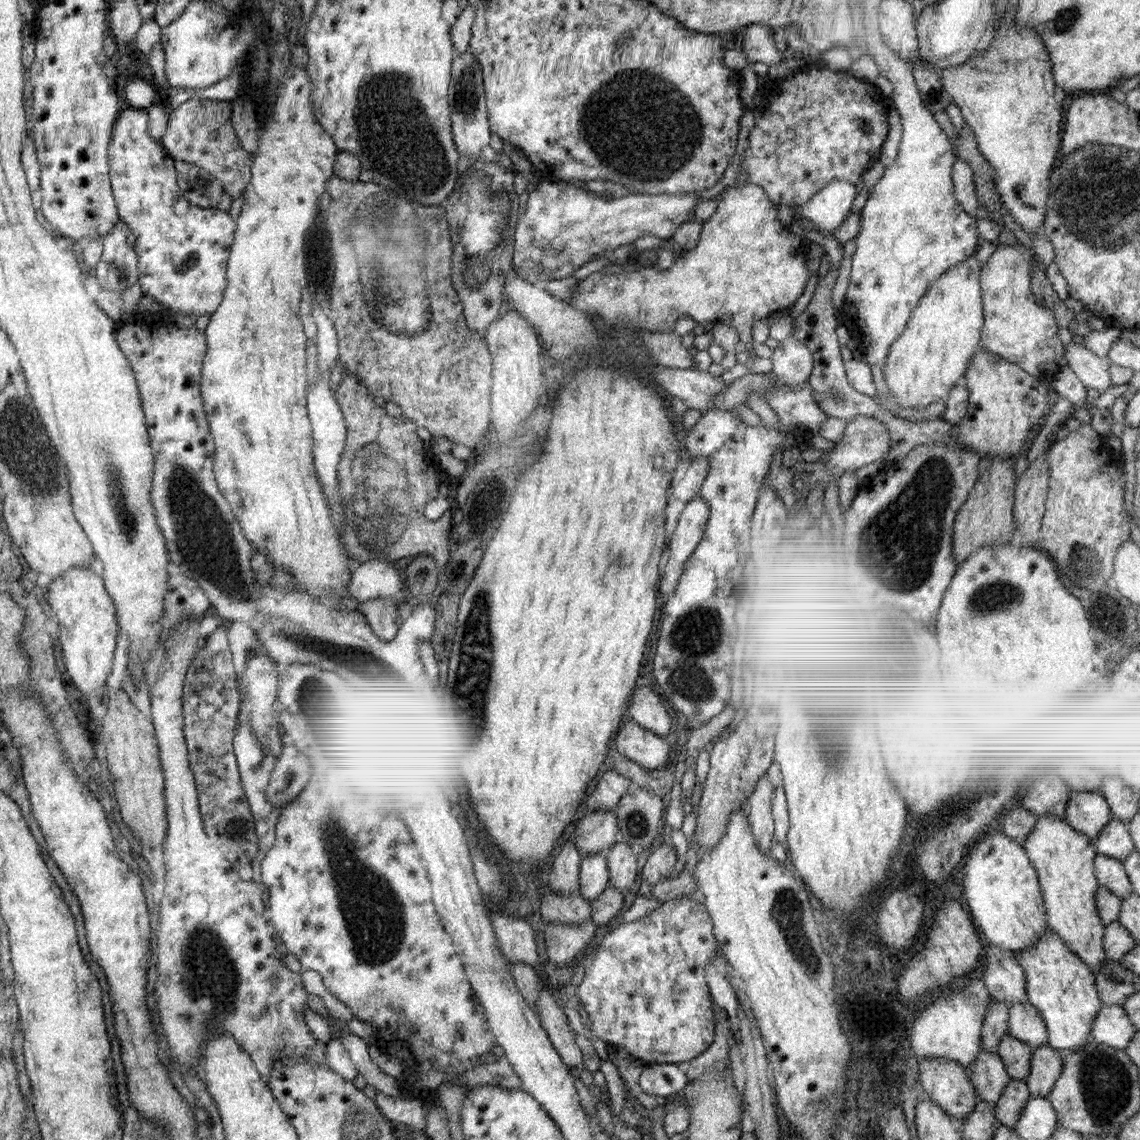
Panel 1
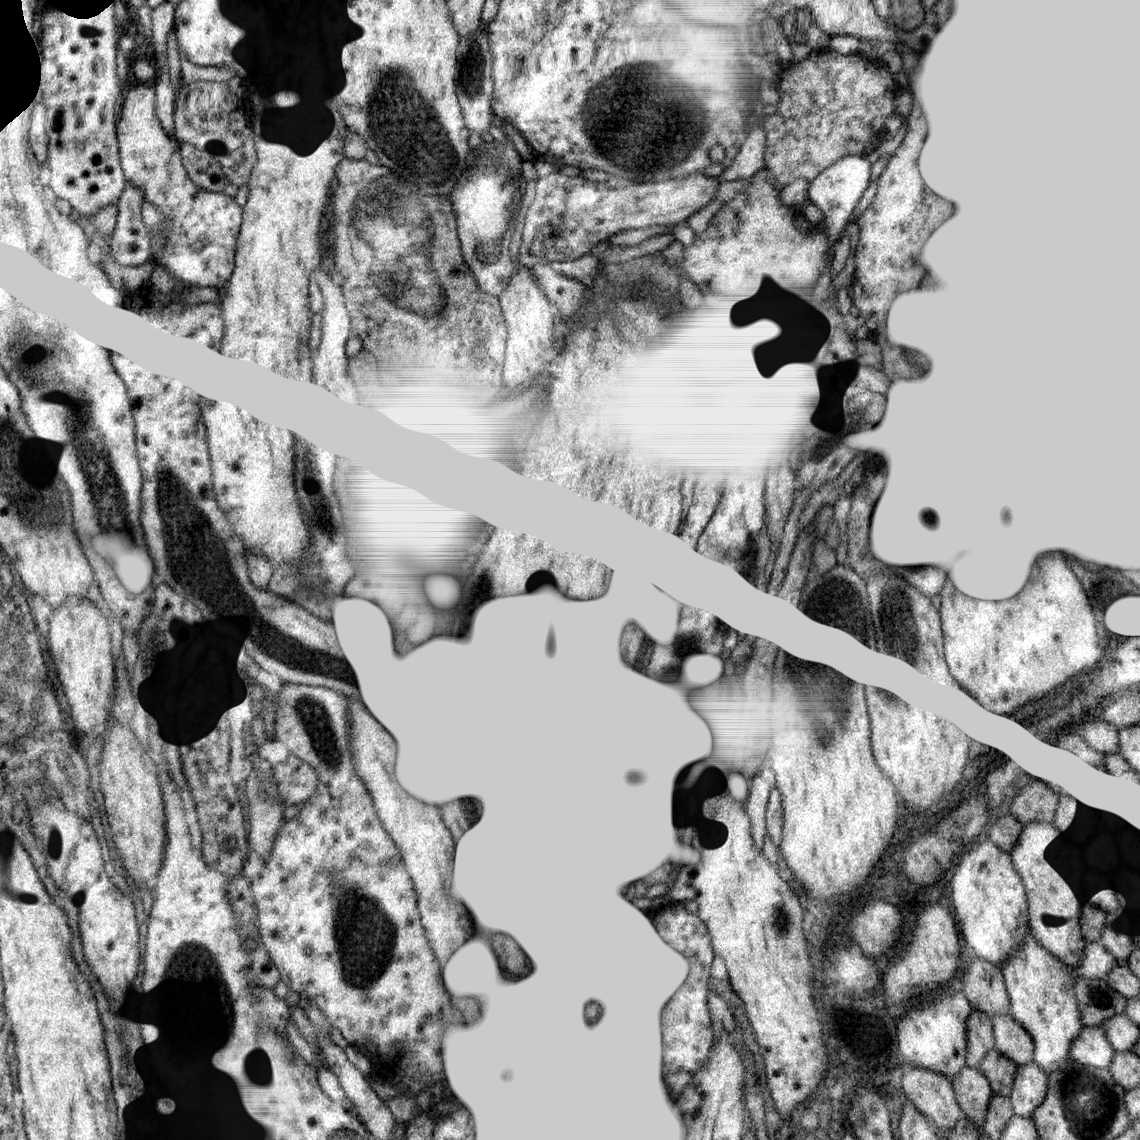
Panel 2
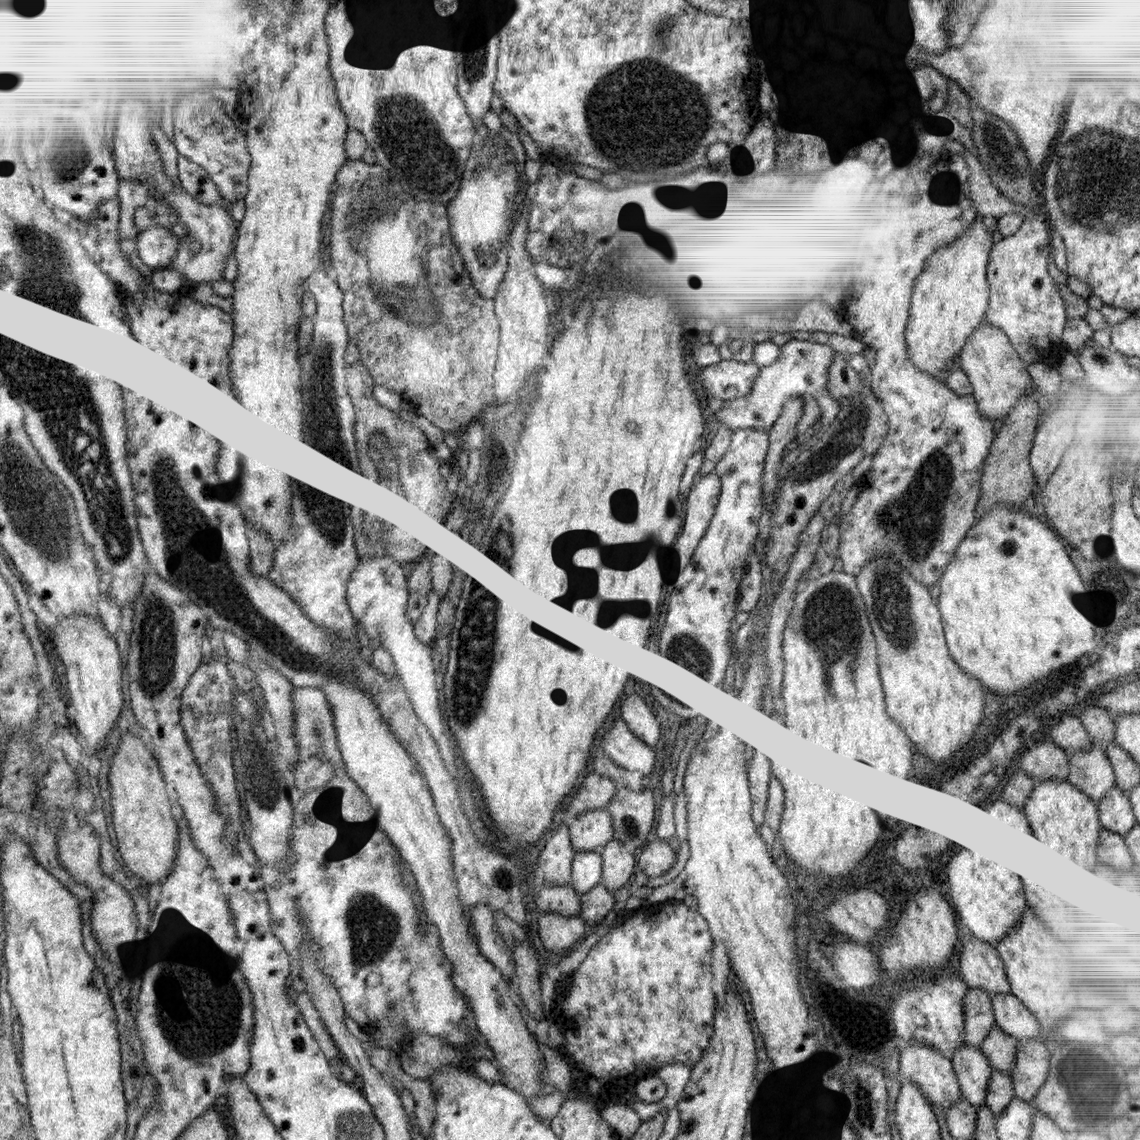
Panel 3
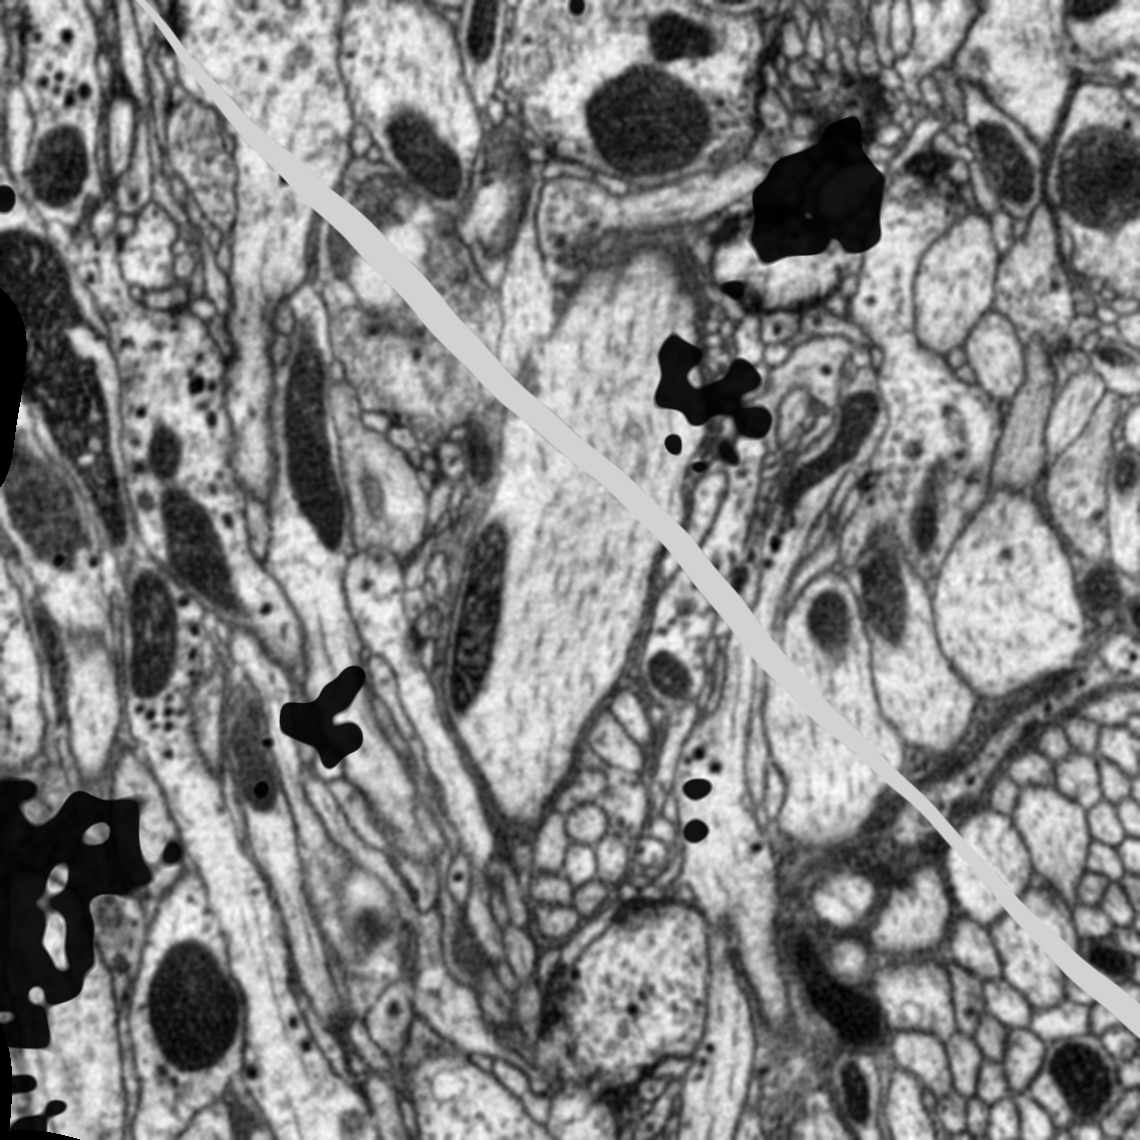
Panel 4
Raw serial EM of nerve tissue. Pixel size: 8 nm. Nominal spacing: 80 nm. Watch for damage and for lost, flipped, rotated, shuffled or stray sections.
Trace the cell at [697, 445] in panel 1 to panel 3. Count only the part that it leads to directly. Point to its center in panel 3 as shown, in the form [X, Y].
[802, 368]

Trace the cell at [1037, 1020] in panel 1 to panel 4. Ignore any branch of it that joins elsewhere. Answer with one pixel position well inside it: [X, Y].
[1011, 1008]

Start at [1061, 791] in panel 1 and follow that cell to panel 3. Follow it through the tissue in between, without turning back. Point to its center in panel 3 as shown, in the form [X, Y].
[1044, 760]

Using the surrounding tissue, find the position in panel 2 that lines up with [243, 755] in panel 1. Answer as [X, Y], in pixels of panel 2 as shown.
[236, 770]

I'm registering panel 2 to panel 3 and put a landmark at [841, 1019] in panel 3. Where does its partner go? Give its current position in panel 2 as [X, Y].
[839, 1024]

